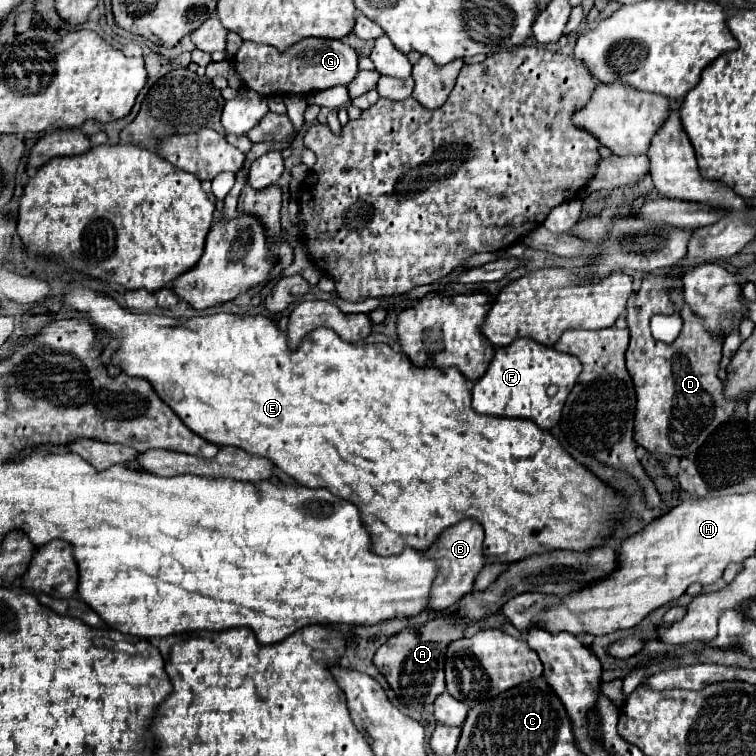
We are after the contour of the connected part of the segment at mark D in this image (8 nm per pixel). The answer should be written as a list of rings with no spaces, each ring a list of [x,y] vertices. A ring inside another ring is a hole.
[[[647,276],[641,290],[633,296],[627,308],[627,324],[631,342],[627,348],[627,370],[633,378],[637,392],[635,410],[635,442],[651,454],[677,456],[695,452],[705,444],[709,434],[729,420],[737,402],[727,402],[723,396],[723,380],[719,380],[721,346],[685,304],[679,316],[683,318],[681,334],[673,344],[657,342],[649,332],[649,318],[655,314],[673,314],[675,306],[669,300],[667,286],[673,284],[671,276]]]

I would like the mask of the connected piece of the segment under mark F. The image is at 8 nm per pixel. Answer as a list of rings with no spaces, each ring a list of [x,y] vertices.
[[[519,338],[511,346],[499,348],[485,376],[473,384],[473,410],[487,416],[531,420],[541,430],[551,430],[559,422],[563,404],[579,374],[581,362],[575,356]]]

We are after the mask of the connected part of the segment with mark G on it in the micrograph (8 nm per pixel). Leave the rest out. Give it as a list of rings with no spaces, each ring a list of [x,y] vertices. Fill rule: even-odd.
[[[307,38],[291,46],[287,52],[279,52],[277,48],[265,44],[243,42],[233,64],[237,74],[243,78],[243,84],[249,90],[255,90],[263,96],[287,94],[287,92],[309,94],[333,86],[347,86],[359,72],[357,52],[351,46],[343,44],[341,40],[325,40],[325,38]]]

